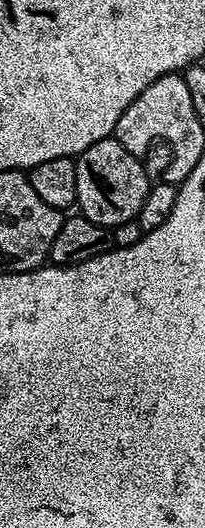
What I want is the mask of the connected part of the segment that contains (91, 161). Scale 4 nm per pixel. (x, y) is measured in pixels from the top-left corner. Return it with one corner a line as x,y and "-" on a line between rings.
115,136
90,143
90,147
86,147
86,151
75,158
75,163
78,171
75,208
79,216
105,227
136,220
138,211
142,211
142,203
146,203
150,178
142,163
134,159
134,155
130,155
130,151
126,151
126,147
122,147

